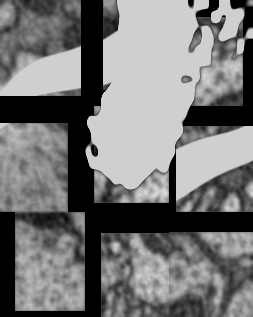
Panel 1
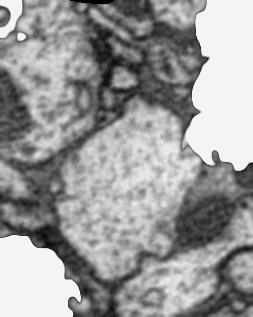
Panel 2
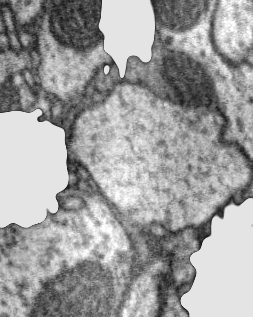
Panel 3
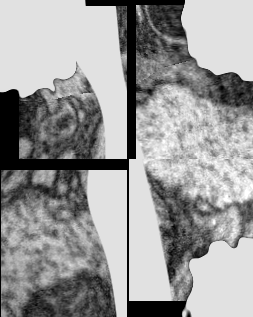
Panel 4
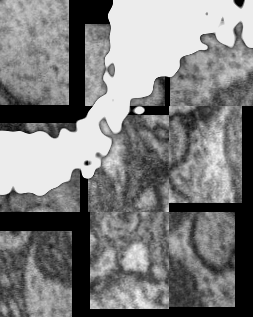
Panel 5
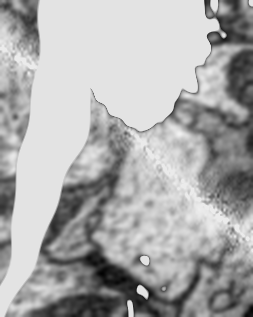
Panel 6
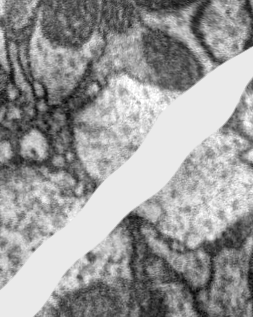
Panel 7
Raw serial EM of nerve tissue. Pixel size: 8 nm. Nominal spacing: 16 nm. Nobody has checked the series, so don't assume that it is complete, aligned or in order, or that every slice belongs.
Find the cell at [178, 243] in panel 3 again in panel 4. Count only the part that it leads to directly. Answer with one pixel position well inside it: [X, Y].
[225, 229]

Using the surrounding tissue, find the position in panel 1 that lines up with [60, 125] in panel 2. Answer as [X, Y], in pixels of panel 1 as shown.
[188, 266]

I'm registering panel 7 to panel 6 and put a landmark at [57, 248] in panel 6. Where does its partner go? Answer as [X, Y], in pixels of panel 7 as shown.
[196, 279]

